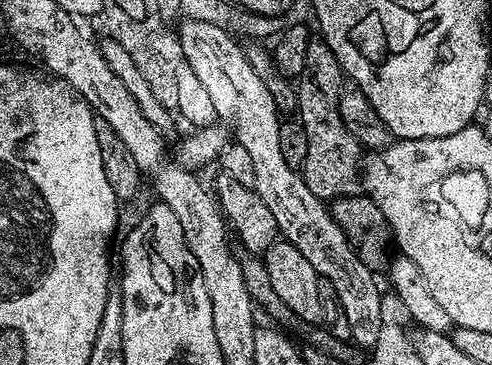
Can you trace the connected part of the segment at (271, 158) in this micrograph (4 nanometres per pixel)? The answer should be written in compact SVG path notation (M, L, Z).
M188 19L179 27L182 28L177 28L176 34L183 45L183 57L196 73L197 80L204 85L217 118L229 124L233 136L234 133L236 135L236 142L248 149L255 173L253 188L275 214L279 236L285 242L296 245L300 253L304 253L308 265L316 269L319 280L326 282L327 279L330 282L330 287L342 306L342 315L350 330L349 338L359 348L372 349L382 328L380 305L383 292L378 291L378 283L374 280L377 279L375 272L370 271L364 261L360 261L358 252L334 220L329 206L318 199L312 189L308 189L301 174L290 167L288 161L284 161L280 149L280 116L269 85L258 76L257 69L242 52L242 47L238 44L241 42L220 29L220 25Z

